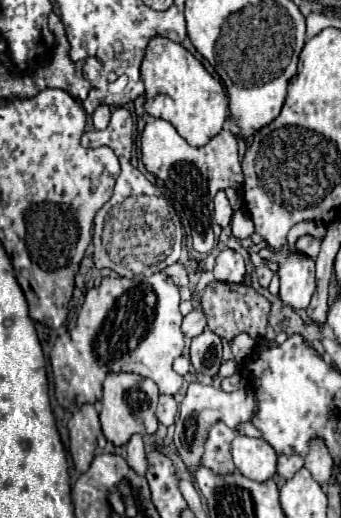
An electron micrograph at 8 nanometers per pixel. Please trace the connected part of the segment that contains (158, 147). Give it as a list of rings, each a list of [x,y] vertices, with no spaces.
[[[150,119],[142,131],[142,163],[148,173],[160,177],[168,191],[174,193],[176,201],[184,207],[184,213],[192,227],[192,241],[198,253],[210,253],[214,249],[214,233],[212,233],[212,211],[214,197],[220,189],[240,187],[242,185],[242,169],[238,159],[236,135],[230,131],[222,131],[204,147],[192,147],[184,137],[176,131],[176,127],[164,119]]]

